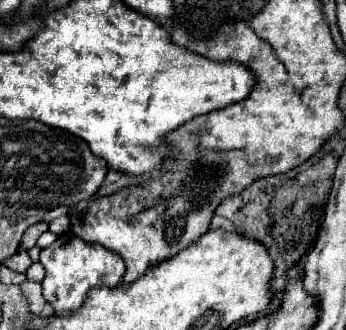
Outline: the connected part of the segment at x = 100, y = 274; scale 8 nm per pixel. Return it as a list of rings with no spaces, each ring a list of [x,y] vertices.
[[[61,234],[51,246],[41,250],[41,260],[45,268],[43,296],[55,308],[57,314],[69,314],[81,308],[87,292],[95,286],[117,286],[125,274],[125,264],[117,252],[103,248],[101,244],[87,244],[73,234]]]

